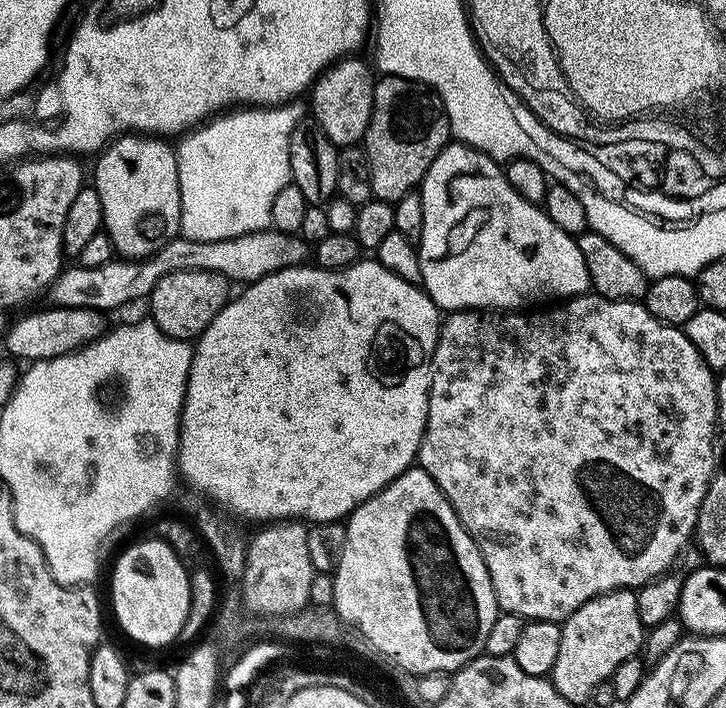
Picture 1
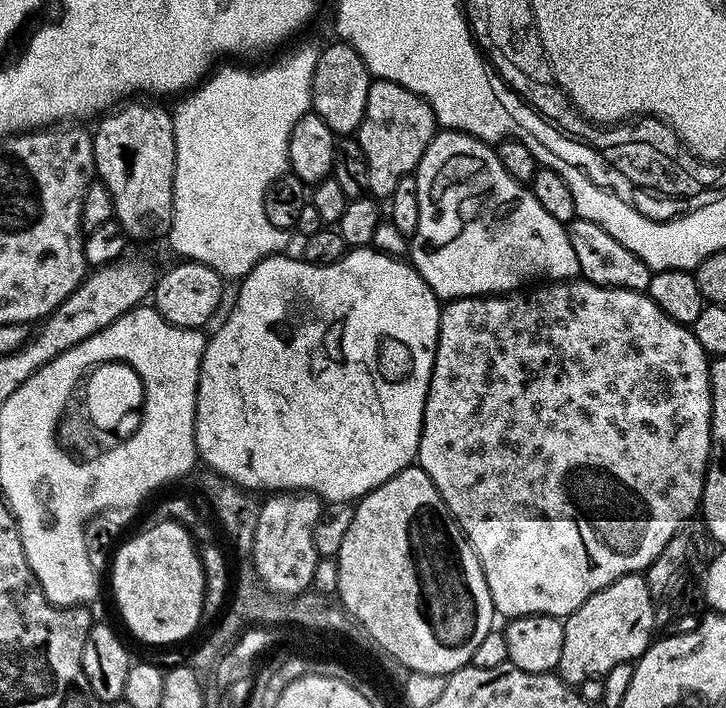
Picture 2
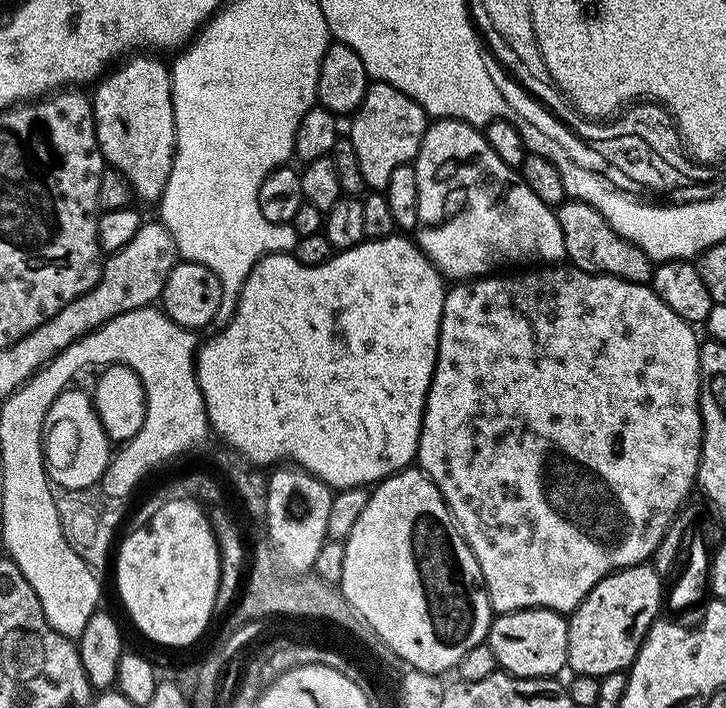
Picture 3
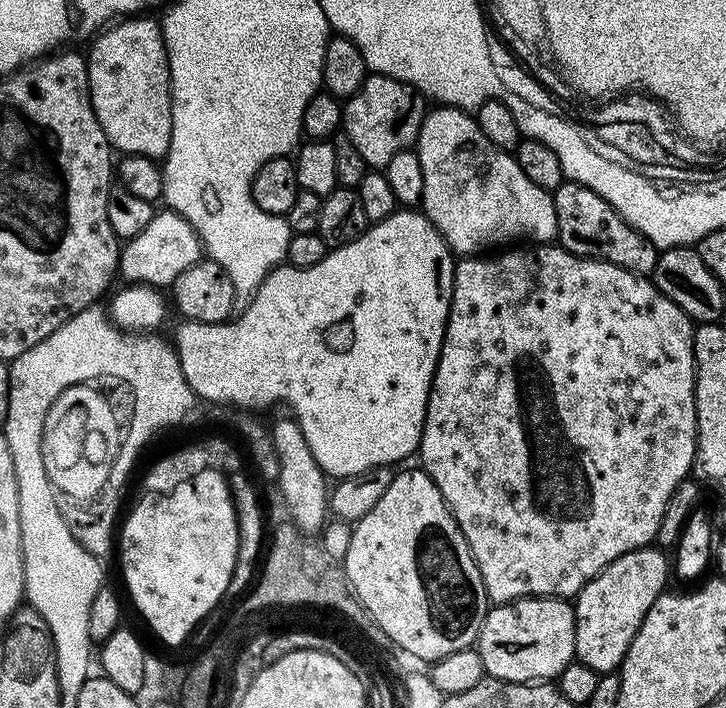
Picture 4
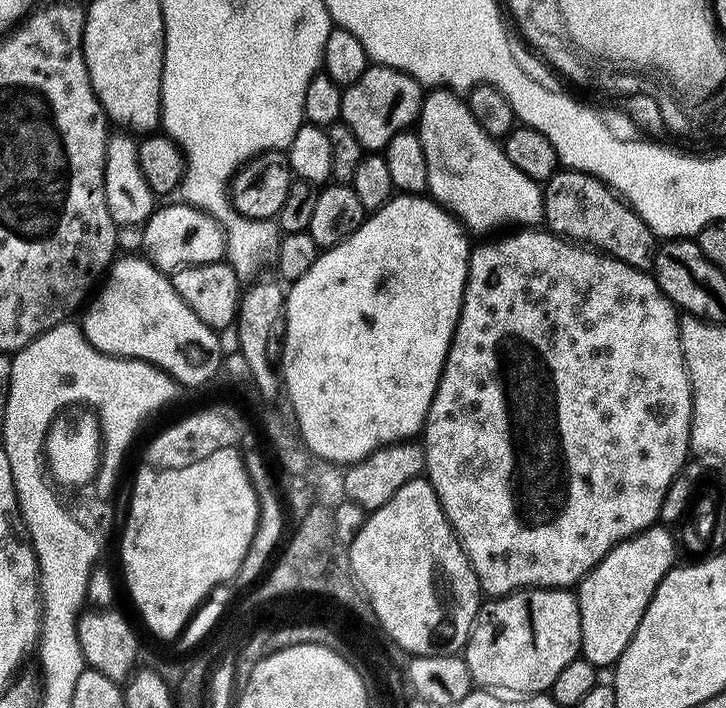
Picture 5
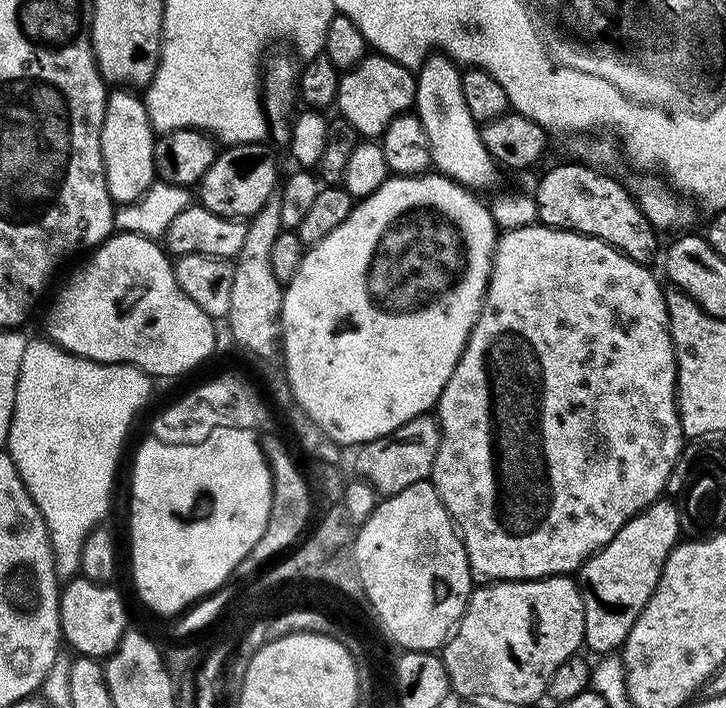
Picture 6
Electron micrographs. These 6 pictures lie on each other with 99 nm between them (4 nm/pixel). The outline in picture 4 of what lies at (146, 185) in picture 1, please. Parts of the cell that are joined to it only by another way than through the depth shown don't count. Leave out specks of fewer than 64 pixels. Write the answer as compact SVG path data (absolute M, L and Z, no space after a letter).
M144 14L124 18L105 27L91 41L92 49L86 52L88 62L88 93L92 109L106 134L108 143L117 153L146 156L159 161L167 156L172 141L172 75L168 69L168 51L164 45L164 29Z

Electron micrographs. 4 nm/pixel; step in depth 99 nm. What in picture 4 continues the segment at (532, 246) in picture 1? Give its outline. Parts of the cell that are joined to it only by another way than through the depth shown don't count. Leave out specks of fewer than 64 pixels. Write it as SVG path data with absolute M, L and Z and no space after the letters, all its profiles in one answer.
M436 106L436 109L425 115L420 127L420 137L414 145L414 151L422 162L422 178L424 179L423 215L448 245L453 253L461 252L464 258L472 258L483 248L492 248L495 244L508 246L511 240L531 242L536 246L544 246L557 239L556 215L552 193L542 190L542 186L534 186L526 174L522 174L522 166L518 166L515 155L511 151L494 146L486 134L478 126L475 115L463 112L460 106Z

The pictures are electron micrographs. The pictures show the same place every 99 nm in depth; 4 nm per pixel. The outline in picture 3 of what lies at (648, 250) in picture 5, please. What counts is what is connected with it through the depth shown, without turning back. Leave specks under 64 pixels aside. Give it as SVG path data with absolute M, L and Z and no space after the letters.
M568 198L555 209L555 213L558 226L562 226L564 255L571 267L599 276L613 276L626 282L651 285L654 267L652 259L641 248L634 246L634 242L622 238L622 234L618 234L614 226L610 226L610 222L606 222L606 218L594 210L594 206Z

